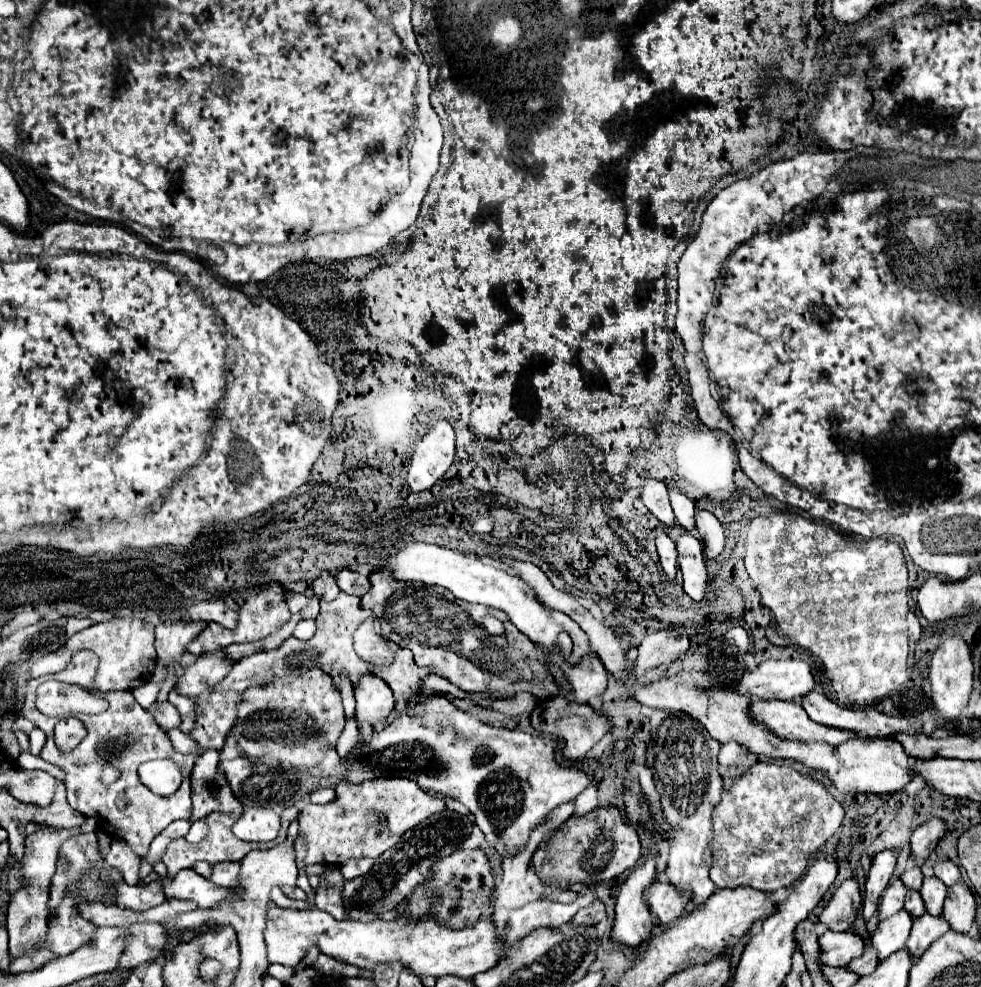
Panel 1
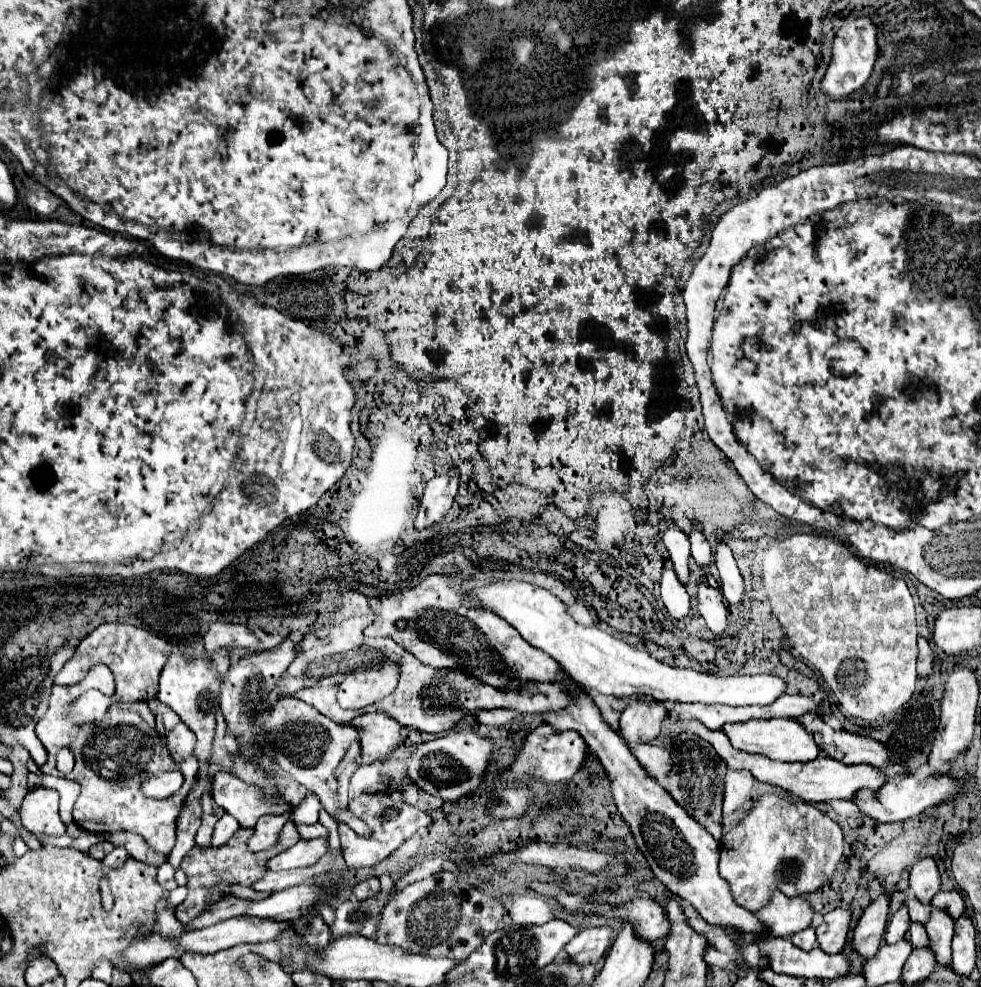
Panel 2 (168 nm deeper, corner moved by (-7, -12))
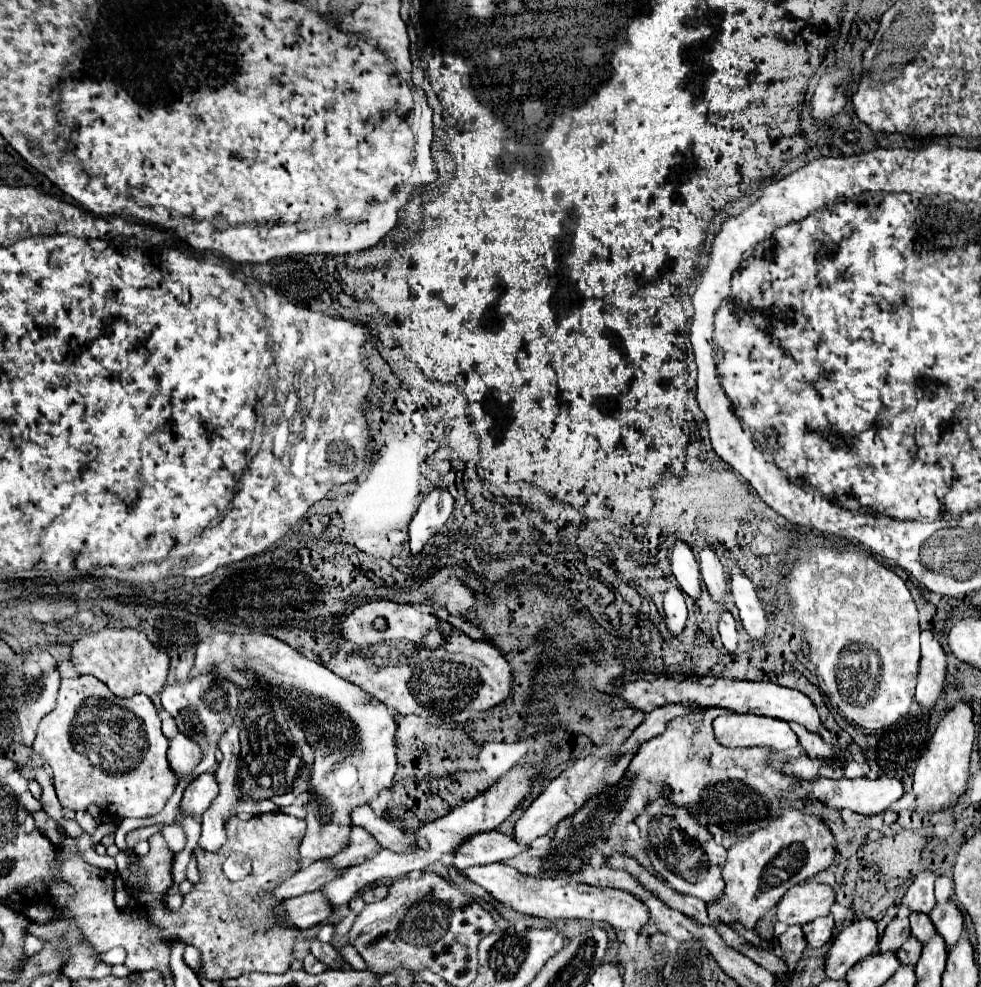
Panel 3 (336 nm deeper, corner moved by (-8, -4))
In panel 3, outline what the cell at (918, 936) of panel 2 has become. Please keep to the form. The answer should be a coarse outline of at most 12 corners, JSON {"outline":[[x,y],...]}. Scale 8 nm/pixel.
{"outline":[[916,938],[898,950],[904,966],[914,966],[920,958],[922,944]]}

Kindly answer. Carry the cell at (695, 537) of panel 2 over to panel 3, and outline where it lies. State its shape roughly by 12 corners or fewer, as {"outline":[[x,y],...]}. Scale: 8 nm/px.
{"outline":[[700,550],[700,574],[714,602],[724,604],[728,578],[718,556]]}

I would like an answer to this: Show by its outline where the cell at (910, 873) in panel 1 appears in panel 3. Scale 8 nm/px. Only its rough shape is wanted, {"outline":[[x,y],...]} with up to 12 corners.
{"outline":[[910,914],[910,932],[922,944],[936,934],[926,914]]}

